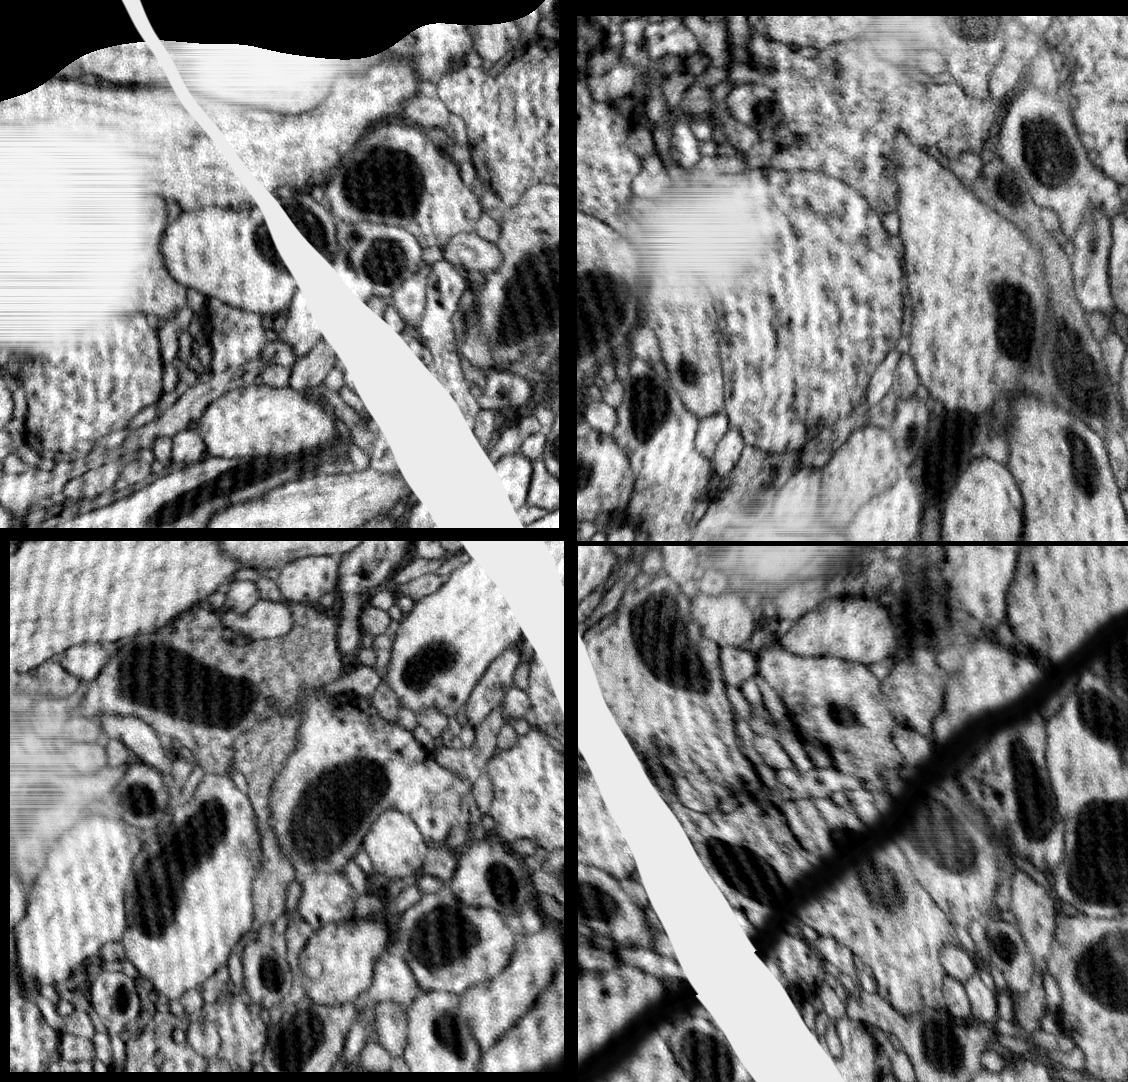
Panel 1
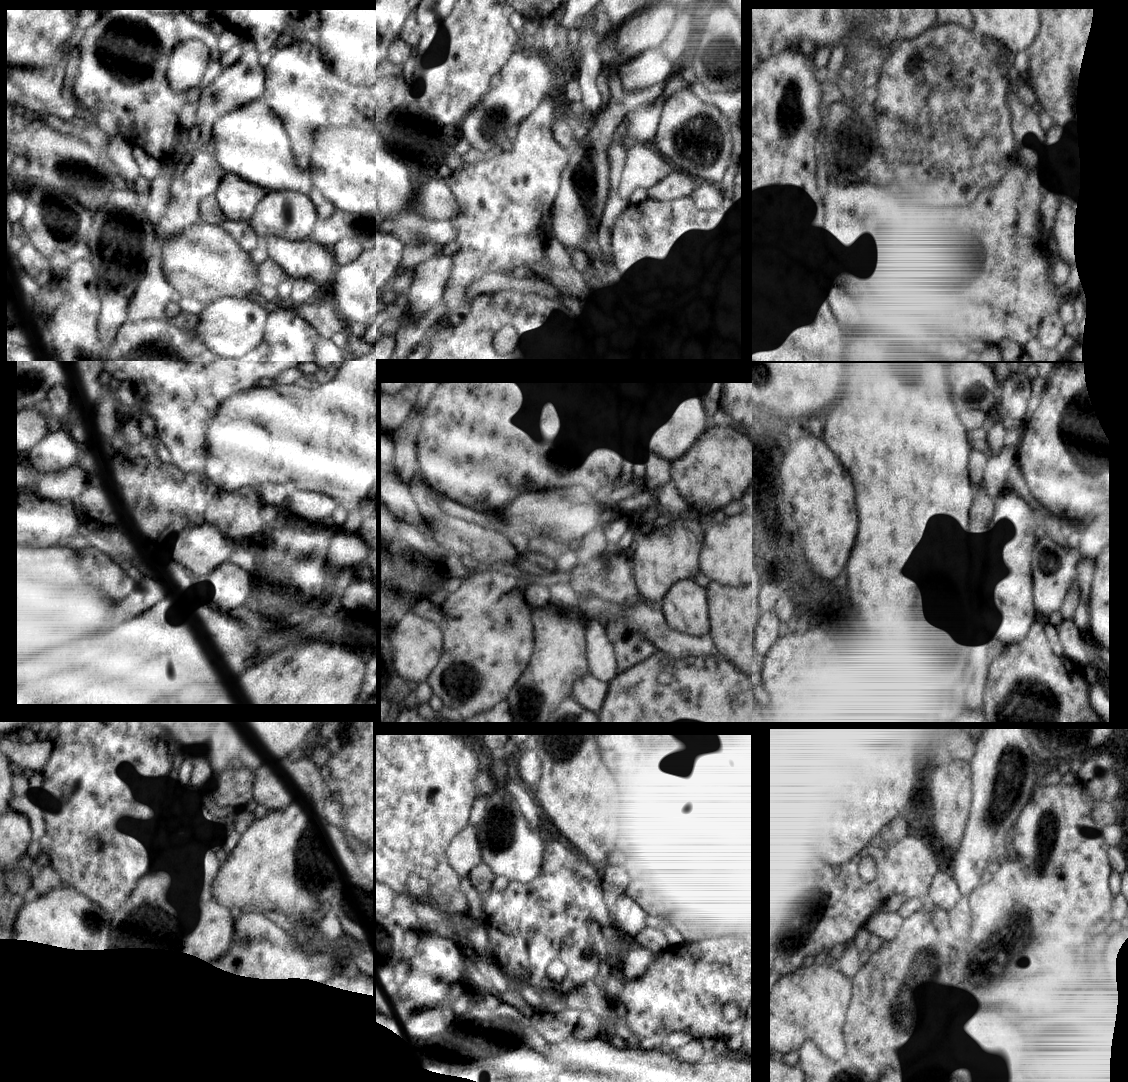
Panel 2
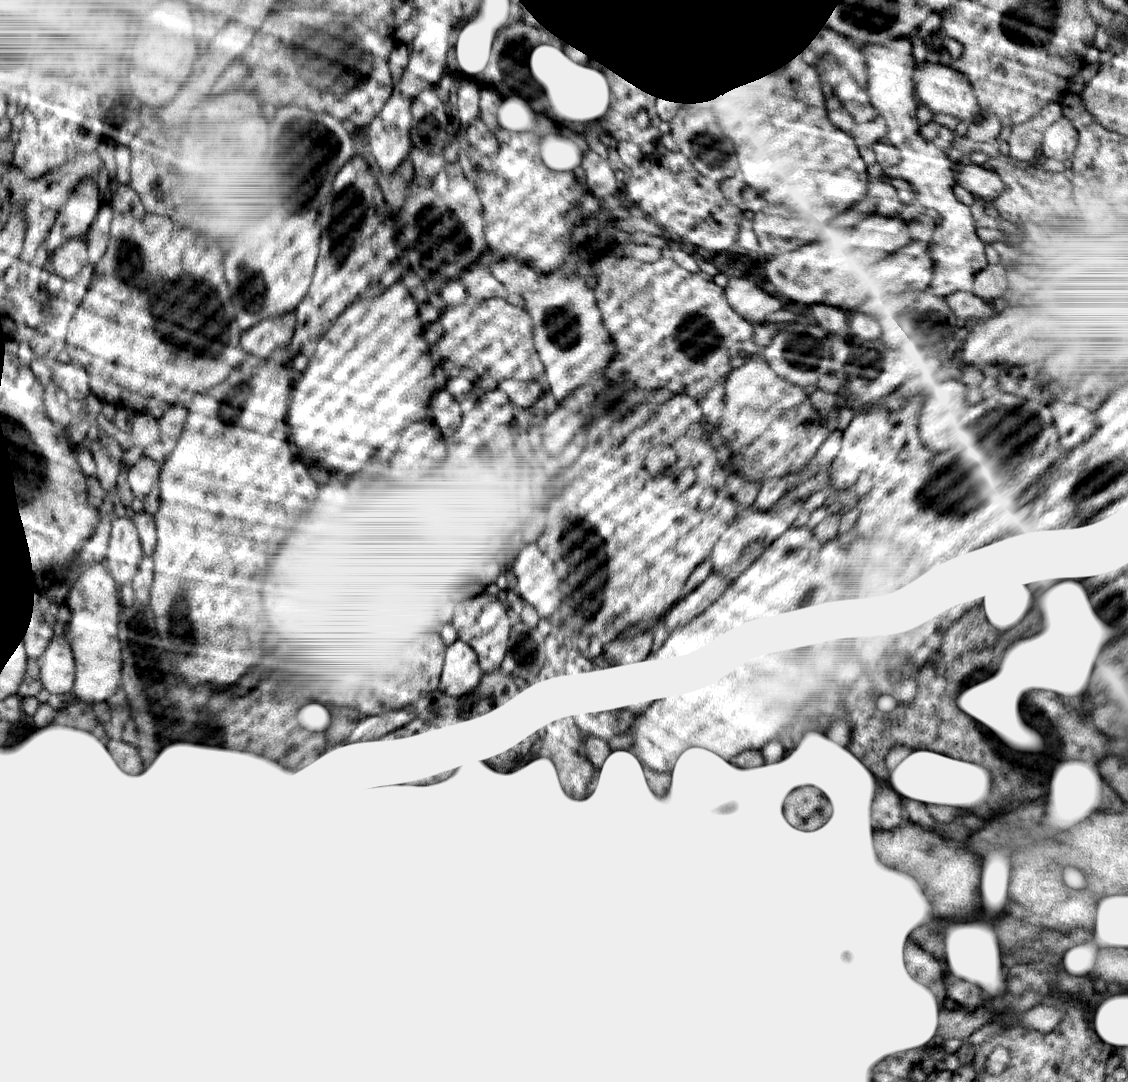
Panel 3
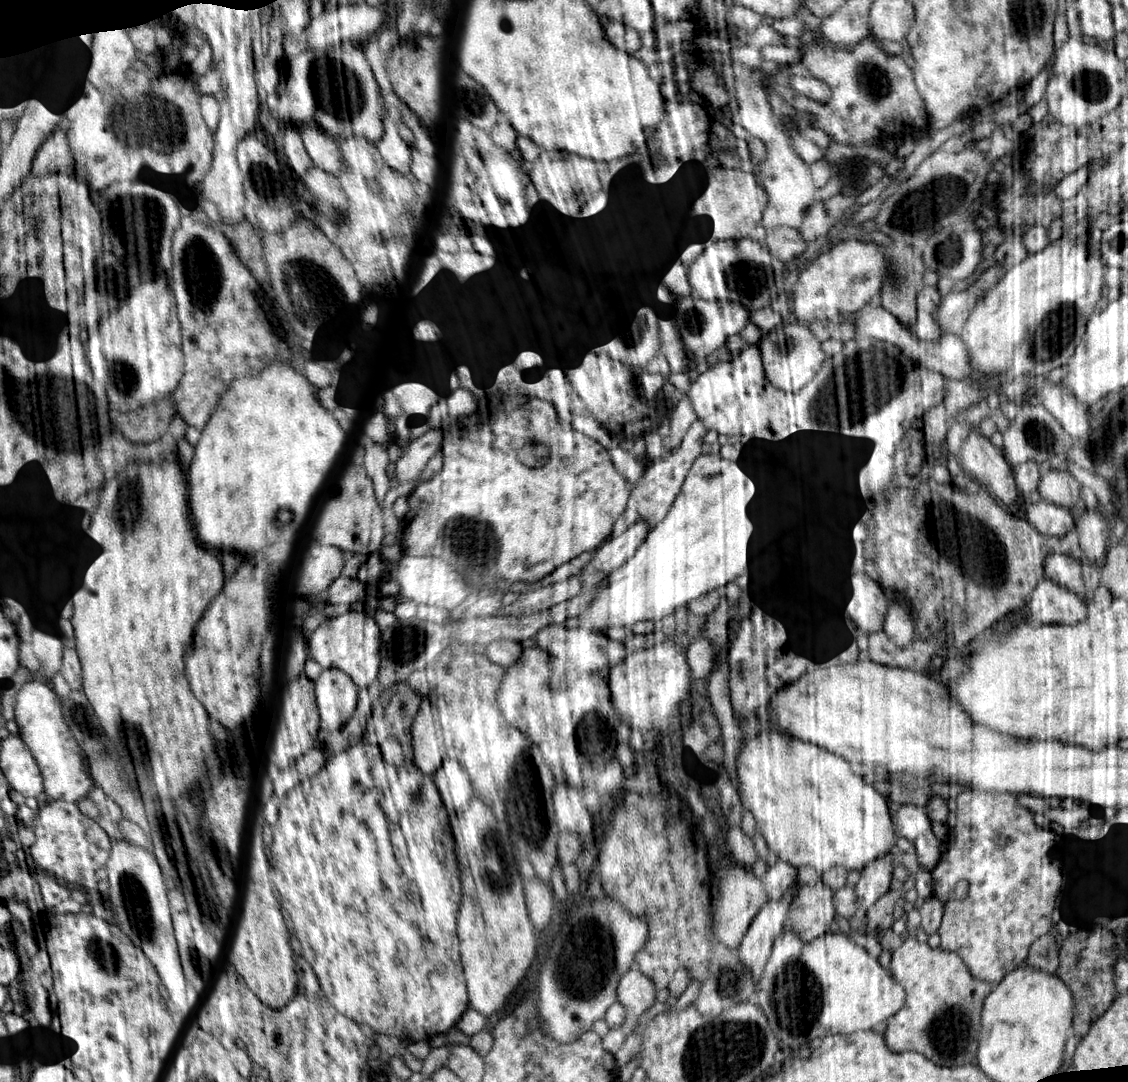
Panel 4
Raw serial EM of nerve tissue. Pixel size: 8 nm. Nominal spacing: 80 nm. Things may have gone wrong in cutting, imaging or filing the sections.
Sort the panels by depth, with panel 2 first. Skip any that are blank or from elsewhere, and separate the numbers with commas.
2, 4, 3, 1

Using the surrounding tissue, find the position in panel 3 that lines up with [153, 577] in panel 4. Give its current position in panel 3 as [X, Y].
[249, 490]

